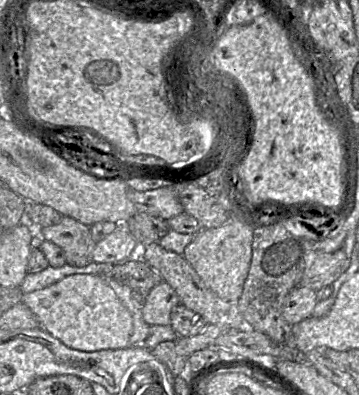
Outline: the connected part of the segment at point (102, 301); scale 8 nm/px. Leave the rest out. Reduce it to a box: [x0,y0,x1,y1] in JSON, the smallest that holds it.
[21,275,132,352]

